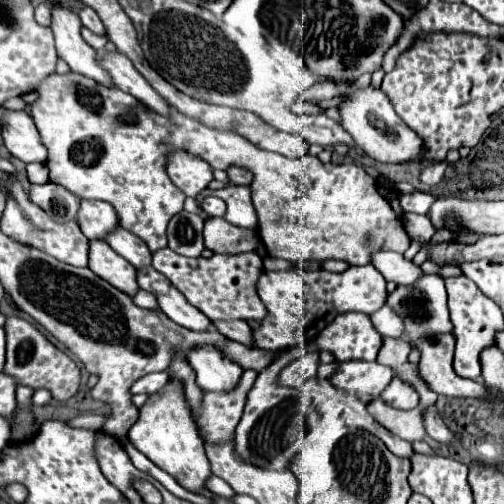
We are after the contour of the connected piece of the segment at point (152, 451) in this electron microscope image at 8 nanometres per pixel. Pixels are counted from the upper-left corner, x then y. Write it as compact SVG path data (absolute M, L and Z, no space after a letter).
M170 380L160 394L150 396L150 400L140 408L140 418L134 428L128 430L128 440L158 468L168 472L182 488L198 494L204 490L206 480L212 476L210 462L204 452L204 442L198 434L196 422L190 416L188 404L182 394L182 386L176 380Z

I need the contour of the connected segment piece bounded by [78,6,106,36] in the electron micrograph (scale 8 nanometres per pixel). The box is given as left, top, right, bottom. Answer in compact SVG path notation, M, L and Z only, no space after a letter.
M82 8L80 10L80 22L86 26L86 28L90 28L92 32L96 32L96 34L100 34L100 36L106 36L106 28L104 28L104 24L102 24L102 20L98 18L98 14L94 14L92 12L92 8Z

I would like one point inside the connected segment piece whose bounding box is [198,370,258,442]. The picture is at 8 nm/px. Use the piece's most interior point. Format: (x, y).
(220, 413)

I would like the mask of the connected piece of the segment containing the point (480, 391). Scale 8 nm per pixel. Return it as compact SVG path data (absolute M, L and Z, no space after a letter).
M442 334L438 340L422 340L418 344L420 350L420 376L424 382L442 396L452 398L482 398L482 400L494 400L494 396L484 388L484 384L468 378L460 378L452 368L452 356L454 356L454 342L456 338L452 334Z

